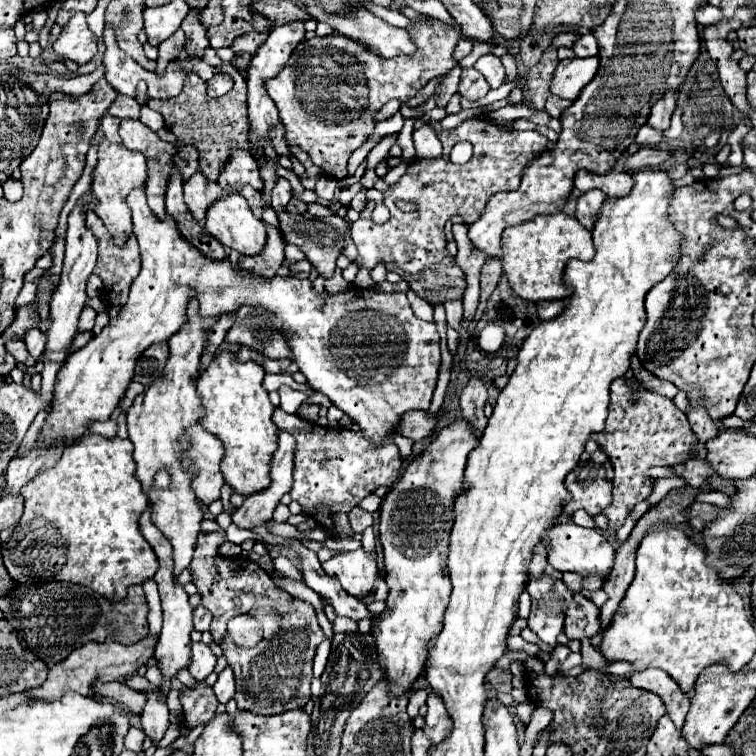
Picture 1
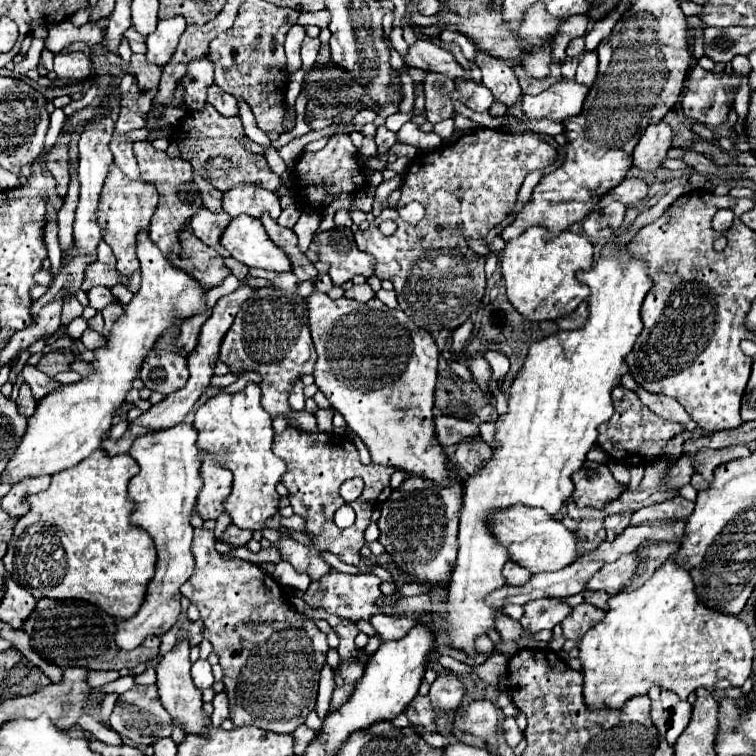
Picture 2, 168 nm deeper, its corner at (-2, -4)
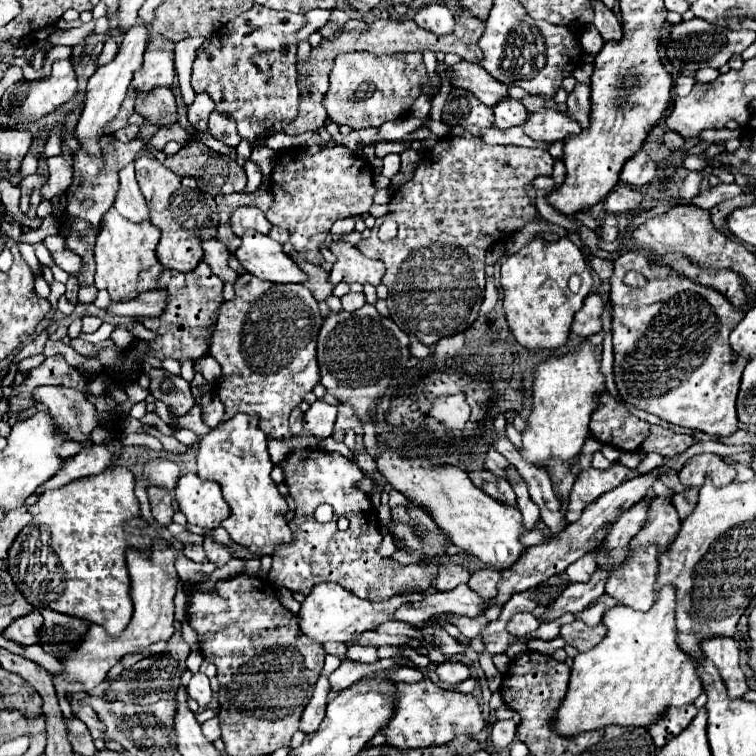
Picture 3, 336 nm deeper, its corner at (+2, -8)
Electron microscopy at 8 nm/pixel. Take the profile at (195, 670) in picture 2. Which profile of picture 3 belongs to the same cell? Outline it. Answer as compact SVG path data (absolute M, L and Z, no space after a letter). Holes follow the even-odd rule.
M195 673L187 685L187 693L191 699L195 699L201 707L205 707L211 701L211 687L209 687L209 677L205 673Z

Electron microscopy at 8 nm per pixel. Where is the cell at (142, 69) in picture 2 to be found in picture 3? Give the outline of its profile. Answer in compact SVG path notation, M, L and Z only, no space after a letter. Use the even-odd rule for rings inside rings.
M155 87L149 93L133 93L135 111L141 113L151 123L163 127L177 121L177 107L173 91L167 87Z

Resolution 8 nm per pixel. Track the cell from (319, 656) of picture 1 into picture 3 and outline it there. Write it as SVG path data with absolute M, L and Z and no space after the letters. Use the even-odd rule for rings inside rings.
M321 675L317 685L315 685L313 697L307 703L307 707L303 711L303 717L301 717L301 729L305 733L313 733L313 731L319 729L319 725L325 717L325 707L327 707L327 695L329 693L331 693L331 683L325 675Z

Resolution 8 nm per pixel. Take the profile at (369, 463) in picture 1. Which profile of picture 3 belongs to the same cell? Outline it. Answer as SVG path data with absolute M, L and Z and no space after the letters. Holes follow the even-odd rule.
M295 449L285 457L285 461L279 463L279 467L283 469L285 485L295 501L295 517L289 521L293 543L283 543L273 553L273 567L269 571L269 581L273 585L307 595L317 583L335 581L349 587L361 599L389 599L401 591L423 591L431 587L431 581L437 577L435 561L421 565L399 565L393 559L383 559L375 553L383 537L379 533L369 495L355 487L365 477L357 463L341 453ZM321 503L329 503L333 507L333 521L317 523L313 519L313 511ZM339 515L349 519L351 525L347 531L337 529Z

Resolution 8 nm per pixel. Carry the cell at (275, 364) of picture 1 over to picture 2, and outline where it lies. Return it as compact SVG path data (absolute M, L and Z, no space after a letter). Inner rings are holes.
M297 381L295 387L291 389L289 403L291 403L293 411L303 411L305 409L305 395L303 395L303 383L301 381Z

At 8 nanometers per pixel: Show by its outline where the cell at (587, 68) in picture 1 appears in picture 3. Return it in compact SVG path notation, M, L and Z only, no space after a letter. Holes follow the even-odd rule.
M541 107L539 111L529 113L523 129L535 141L553 143L565 139L565 135L577 135L577 131L581 131L581 125L569 115L569 111Z

